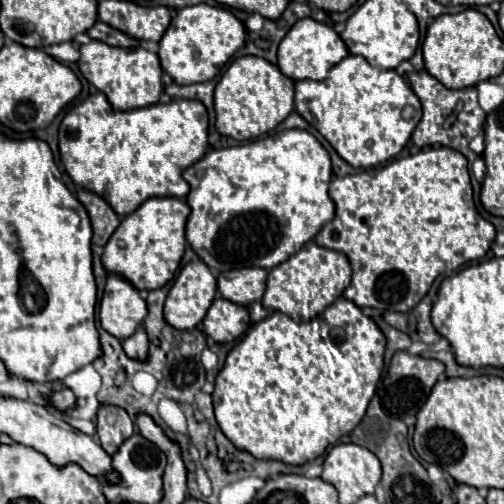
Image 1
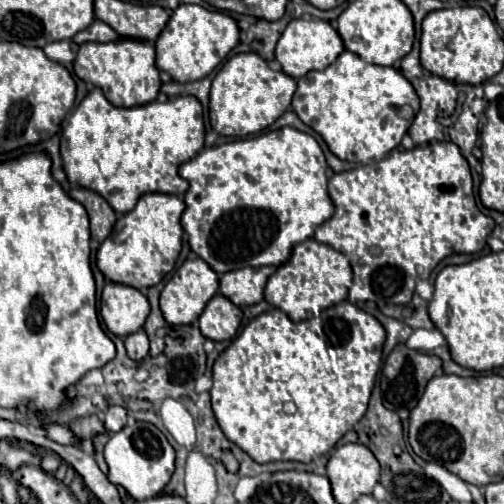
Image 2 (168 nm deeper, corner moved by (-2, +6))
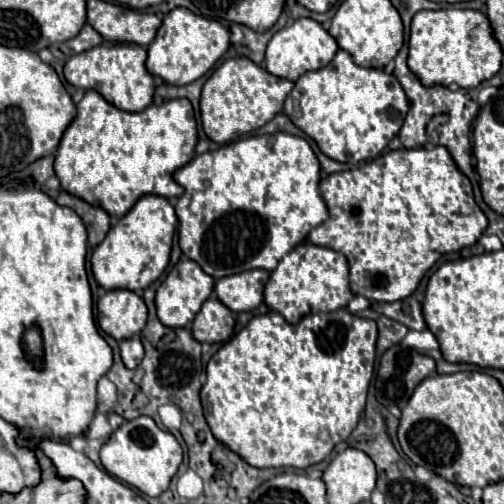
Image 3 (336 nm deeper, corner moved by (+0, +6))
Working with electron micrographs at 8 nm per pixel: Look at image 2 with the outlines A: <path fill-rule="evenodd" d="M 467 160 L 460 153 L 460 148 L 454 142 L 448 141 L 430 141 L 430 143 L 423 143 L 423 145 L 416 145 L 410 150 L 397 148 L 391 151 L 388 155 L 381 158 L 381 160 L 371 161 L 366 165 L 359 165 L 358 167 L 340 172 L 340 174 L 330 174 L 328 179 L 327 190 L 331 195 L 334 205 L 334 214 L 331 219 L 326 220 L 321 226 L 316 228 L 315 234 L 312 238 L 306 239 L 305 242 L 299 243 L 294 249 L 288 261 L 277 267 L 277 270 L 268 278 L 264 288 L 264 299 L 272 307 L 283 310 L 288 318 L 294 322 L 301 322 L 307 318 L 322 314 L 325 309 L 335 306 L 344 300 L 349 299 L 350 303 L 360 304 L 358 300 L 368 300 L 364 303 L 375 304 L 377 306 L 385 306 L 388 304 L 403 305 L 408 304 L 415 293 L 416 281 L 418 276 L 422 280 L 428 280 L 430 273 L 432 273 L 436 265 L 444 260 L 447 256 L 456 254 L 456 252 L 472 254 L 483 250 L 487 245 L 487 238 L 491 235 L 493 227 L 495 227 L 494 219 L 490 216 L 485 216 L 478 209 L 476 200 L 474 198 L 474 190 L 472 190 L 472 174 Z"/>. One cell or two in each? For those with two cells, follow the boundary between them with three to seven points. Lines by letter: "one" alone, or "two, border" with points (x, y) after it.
A: two, border (313, 238), (337, 249), (347, 258), (352, 271), (352, 282), (348, 289), (347, 298)

